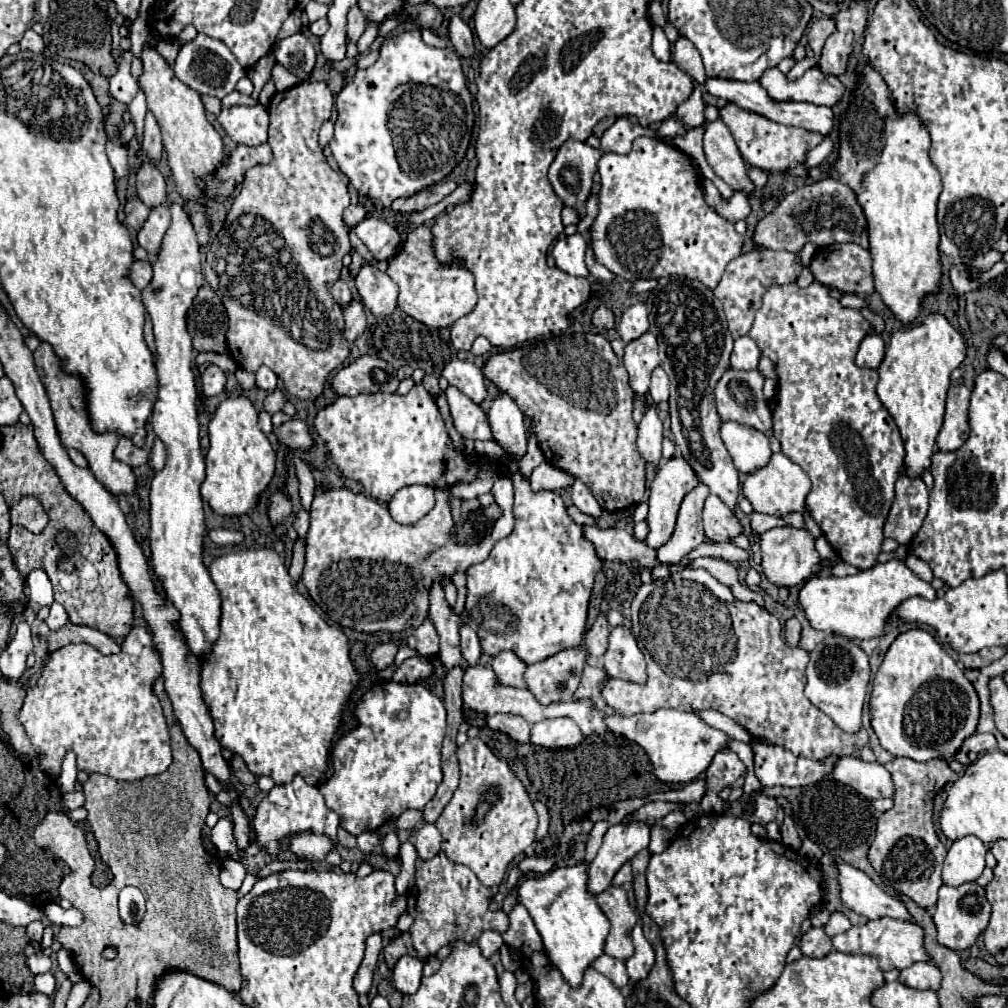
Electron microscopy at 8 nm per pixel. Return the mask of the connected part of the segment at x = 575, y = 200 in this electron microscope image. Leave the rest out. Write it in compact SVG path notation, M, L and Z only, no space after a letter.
M569 139L561 145L555 161L549 167L549 181L553 185L555 195L563 201L563 205L571 207L577 213L579 221L583 221L587 215L587 199L591 195L593 175L597 173L597 161L601 159L601 155L603 155L601 149L593 149L587 143L579 143L575 139Z

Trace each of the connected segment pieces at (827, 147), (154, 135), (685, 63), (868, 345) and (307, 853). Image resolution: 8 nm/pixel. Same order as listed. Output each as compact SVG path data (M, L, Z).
M825 137L825 141L821 143L821 145L817 145L817 147L813 147L809 153L807 153L807 157L805 157L805 167L815 167L815 165L819 165L829 153L833 151L833 143L831 143L831 139L829 137Z
M151 111L145 115L145 131L143 131L143 149L151 161L159 161L163 153L163 141L161 141L161 129Z
M679 37L679 41L673 45L673 63L677 63L677 67L683 69L695 83L705 85L707 75L705 75L701 57L693 47L693 43L687 41L685 37Z
M867 335L855 355L855 363L859 367L867 367L867 369L877 369L883 361L885 355L885 343L879 335Z
M297 833L287 839L287 847L295 857L311 859L311 861L323 859L323 855L329 853L333 845L335 845L333 839L325 835L313 835L313 833Z

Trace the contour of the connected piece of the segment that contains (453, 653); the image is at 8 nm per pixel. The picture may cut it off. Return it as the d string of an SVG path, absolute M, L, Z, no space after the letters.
M433 585L429 601L431 601L429 617L441 639L441 663L445 667L465 665L459 651L459 617L447 607L441 585Z

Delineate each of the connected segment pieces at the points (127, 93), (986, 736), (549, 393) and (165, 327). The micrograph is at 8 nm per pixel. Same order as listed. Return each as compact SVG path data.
M123 51L123 57L119 61L119 69L109 79L111 97L127 106L133 101L133 97L139 93L139 85L129 73L129 65L131 65L131 51Z
M975 733L963 741L961 751L963 753L969 753L969 751L979 753L979 751L993 751L995 747L997 747L997 741L991 733Z
M575 333L575 335L561 335L561 337L549 337L549 339L539 339L539 341L531 341L527 343L529 347L521 347L521 349L515 349L515 351L507 351L507 353L497 353L493 357L489 357L487 365L483 367L483 375L487 379L491 379L501 391L507 391L515 403L521 407L523 415L529 417L529 419L535 419L537 425L535 425L535 433L537 433L537 441L539 441L539 447L545 455L545 461L571 473L573 477L581 479L589 491L595 495L595 499L599 501L599 505L607 511L619 511L619 509L627 509L627 507L633 507L633 505L639 505L643 495L645 495L645 459L641 457L641 453L637 451L637 445L635 445L635 421L631 417L633 413L633 389L629 387L629 377L627 377L627 371L623 367L623 363L615 357L613 349L611 349L611 343L603 337L603 335L591 335L591 333Z
M169 203L171 225L163 237L161 249L153 263L153 279L149 287L141 291L143 305L153 321L155 345L157 345L157 381L159 391L151 411L151 425L155 435L165 443L167 463L153 477L150 486L150 549L151 565L161 579L165 597L179 613L179 631L187 639L191 653L203 659L209 647L219 637L221 597L215 583L203 565L203 503L201 483L205 481L205 459L199 447L199 421L197 421L197 387L191 371L191 333L187 331L187 311L197 297L203 283L201 255L197 233L189 215L179 203Z

